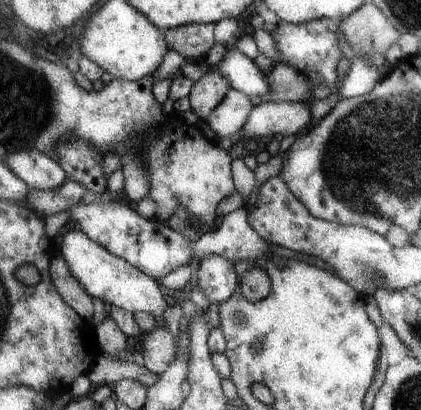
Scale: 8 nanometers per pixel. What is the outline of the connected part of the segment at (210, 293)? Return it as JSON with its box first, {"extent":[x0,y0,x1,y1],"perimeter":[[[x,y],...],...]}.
{"extent":[197,254,239,304],"perimeter":[[[217,254],[203,256],[197,268],[197,287],[202,290],[208,304],[219,304],[226,301],[237,288],[239,281],[234,263]]]}

